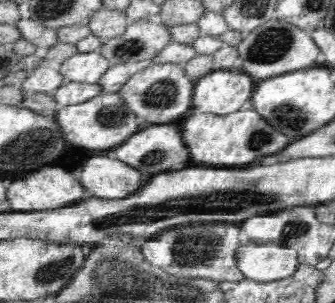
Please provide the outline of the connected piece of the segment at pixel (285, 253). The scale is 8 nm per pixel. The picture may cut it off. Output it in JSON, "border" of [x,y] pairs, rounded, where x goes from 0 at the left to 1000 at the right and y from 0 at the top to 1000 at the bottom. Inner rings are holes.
{"border":[[[818,799],[716,812],[704,851],[731,921],[773,931],[869,917],[899,875],[884,822]]]}

